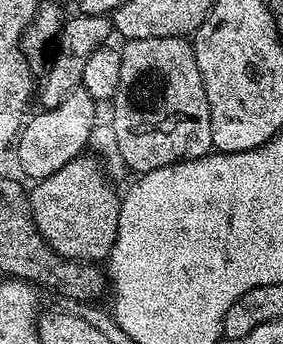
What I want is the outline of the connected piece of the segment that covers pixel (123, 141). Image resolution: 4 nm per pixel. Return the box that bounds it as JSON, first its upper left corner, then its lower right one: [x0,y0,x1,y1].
[111,38,213,175]

